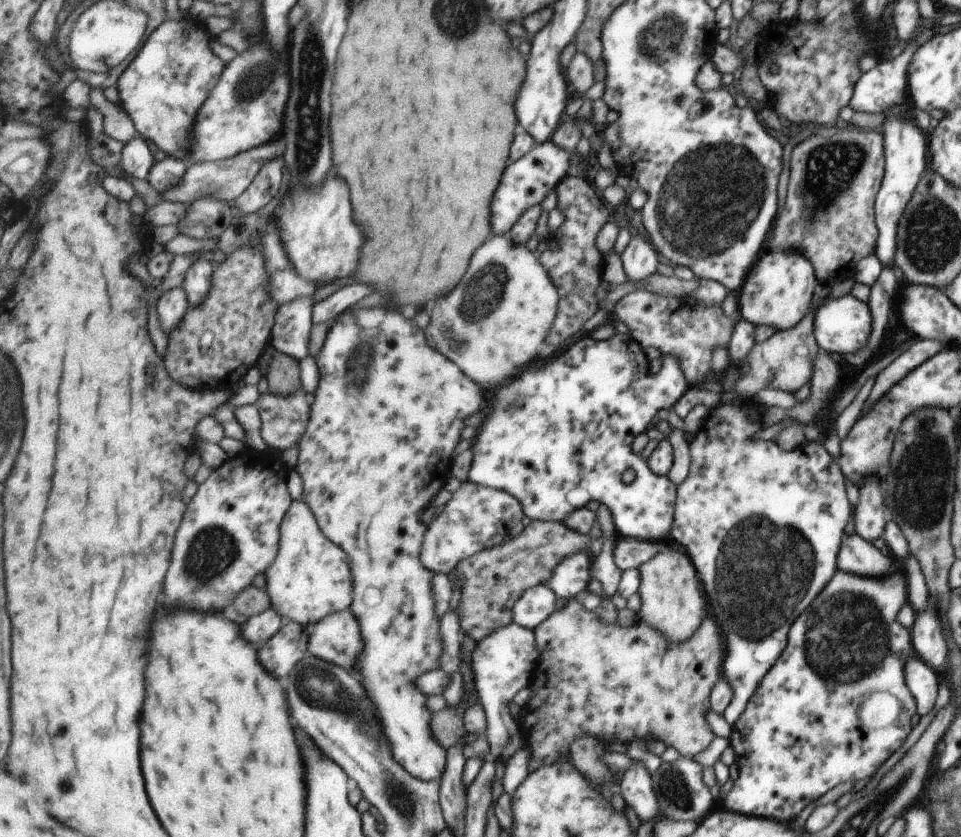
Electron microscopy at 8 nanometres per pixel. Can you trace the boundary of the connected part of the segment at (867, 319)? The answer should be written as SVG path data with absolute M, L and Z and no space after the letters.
M849 293L825 300L814 312L812 326L814 339L819 343L819 348L828 353L857 352L857 340L863 342L869 330L871 330L871 316L869 316L867 306Z

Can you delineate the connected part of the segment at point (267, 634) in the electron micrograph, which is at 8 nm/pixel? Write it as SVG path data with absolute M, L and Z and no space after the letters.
M273 607L250 618L251 620L247 620L243 626L243 634L253 644L263 644L263 646L281 630L285 621L285 618Z

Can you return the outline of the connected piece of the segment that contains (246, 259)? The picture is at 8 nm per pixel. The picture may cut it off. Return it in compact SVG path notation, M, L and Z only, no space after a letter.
M260 242L255 246L237 247L214 269L209 296L198 305L190 304L182 326L170 332L165 362L173 380L188 389L203 391L231 390L231 386L241 385L245 372L257 365L257 360L271 343L279 308L280 304L270 293L270 272L264 246Z

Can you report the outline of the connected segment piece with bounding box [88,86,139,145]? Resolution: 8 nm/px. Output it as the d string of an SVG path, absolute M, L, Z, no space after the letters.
M90 86L88 94L89 105L97 108L102 115L102 131L107 136L125 145L139 134L123 106L109 102L100 88Z

